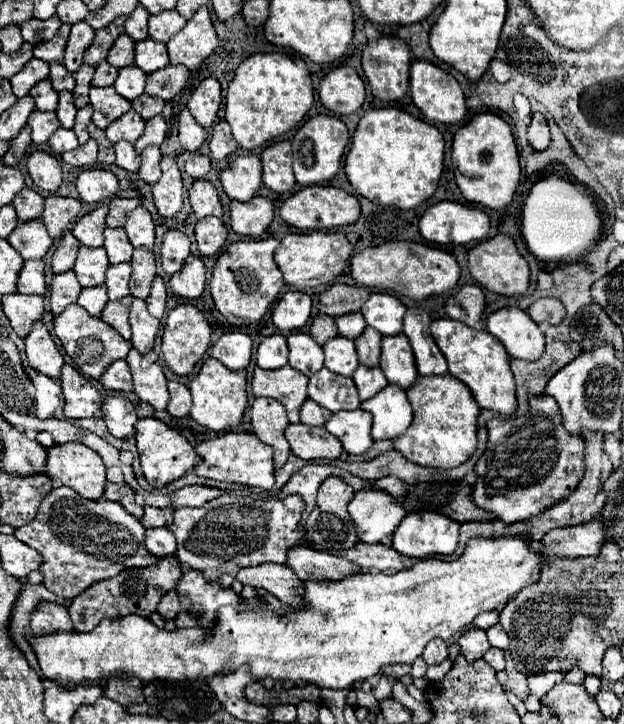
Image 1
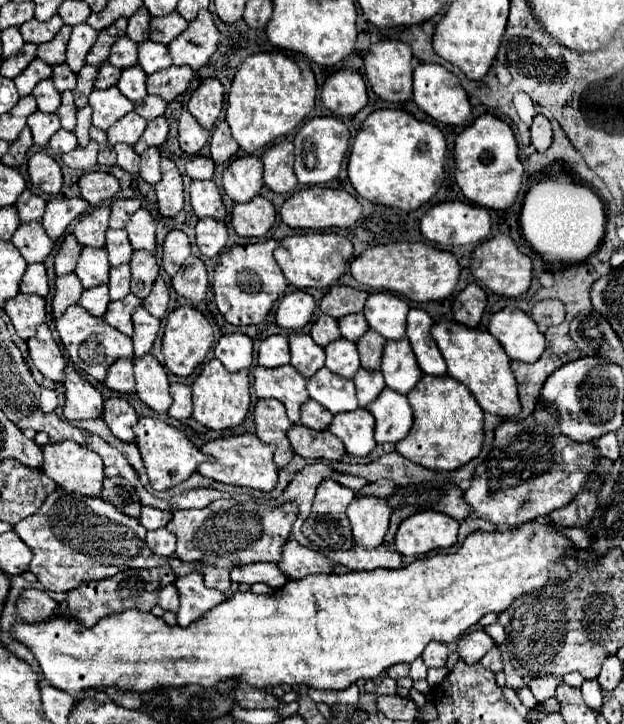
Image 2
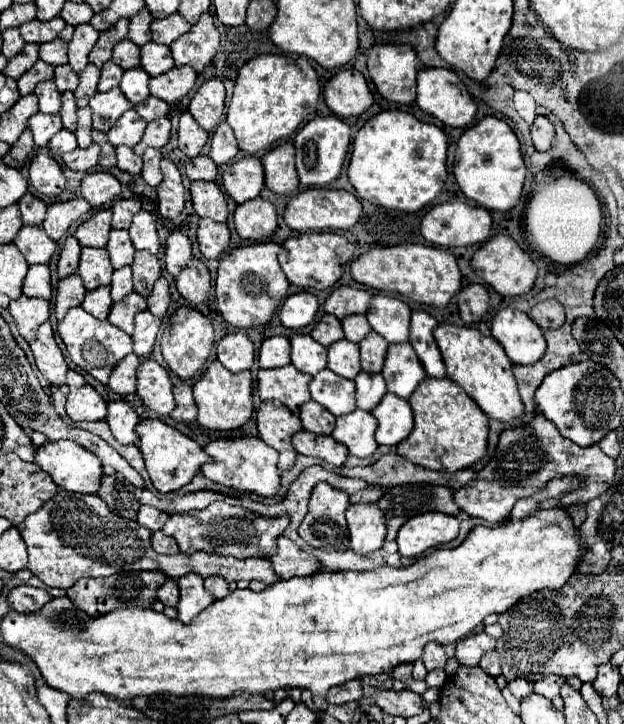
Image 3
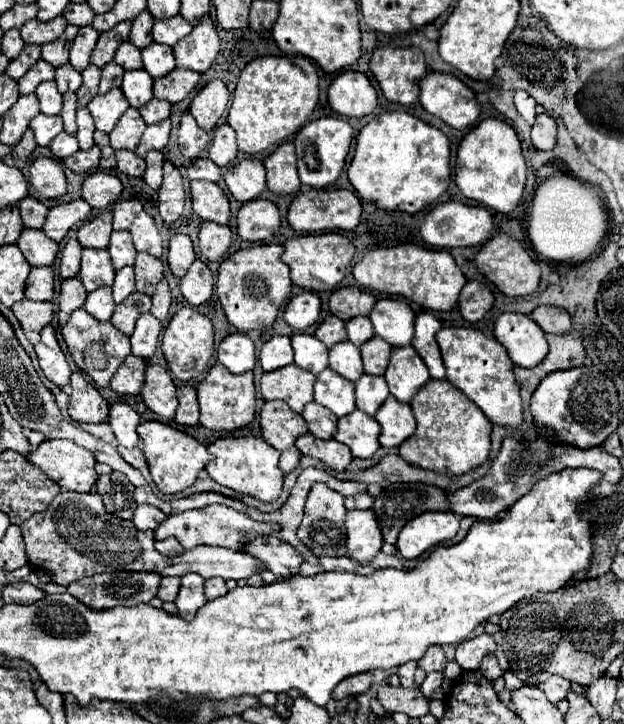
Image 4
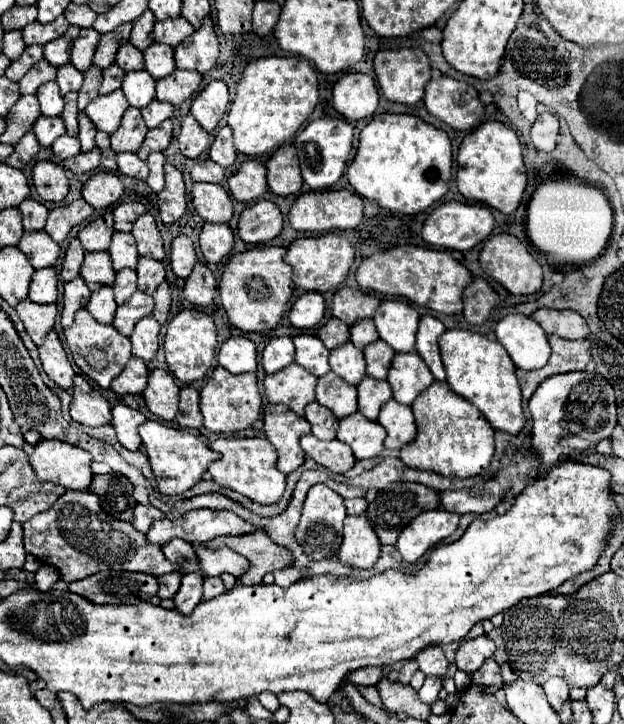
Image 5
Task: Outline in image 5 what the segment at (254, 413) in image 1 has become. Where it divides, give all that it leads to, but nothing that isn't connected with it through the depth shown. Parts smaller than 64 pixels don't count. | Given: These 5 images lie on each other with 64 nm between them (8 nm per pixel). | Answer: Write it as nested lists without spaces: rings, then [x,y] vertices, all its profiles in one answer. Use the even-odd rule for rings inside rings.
[[[268,404],[264,410],[264,432],[272,446],[278,450],[278,470],[284,474],[294,472],[304,462],[300,438],[310,434],[308,420],[296,416],[284,404]]]

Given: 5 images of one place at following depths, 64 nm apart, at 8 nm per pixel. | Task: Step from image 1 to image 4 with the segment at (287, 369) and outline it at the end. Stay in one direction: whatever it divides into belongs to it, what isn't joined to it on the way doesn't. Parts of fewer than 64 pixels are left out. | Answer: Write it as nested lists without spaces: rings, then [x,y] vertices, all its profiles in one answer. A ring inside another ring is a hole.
[[[296,364],[264,372],[260,380],[260,394],[264,400],[284,400],[296,414],[314,400],[312,384],[316,376],[304,372]]]

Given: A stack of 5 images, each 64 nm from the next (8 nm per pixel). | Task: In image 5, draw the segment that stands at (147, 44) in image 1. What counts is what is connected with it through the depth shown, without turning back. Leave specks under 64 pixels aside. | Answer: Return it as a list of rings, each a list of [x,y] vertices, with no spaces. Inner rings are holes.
[[[154,42],[148,50],[144,50],[144,66],[156,80],[168,76],[172,70],[176,70],[174,48]]]

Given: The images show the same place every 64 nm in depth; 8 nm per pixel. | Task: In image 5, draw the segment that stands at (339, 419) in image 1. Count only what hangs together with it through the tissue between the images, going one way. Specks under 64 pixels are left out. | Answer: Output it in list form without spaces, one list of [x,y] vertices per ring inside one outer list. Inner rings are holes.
[[[360,412],[340,420],[336,438],[348,444],[358,460],[374,458],[384,450],[384,428],[378,422],[366,420]]]

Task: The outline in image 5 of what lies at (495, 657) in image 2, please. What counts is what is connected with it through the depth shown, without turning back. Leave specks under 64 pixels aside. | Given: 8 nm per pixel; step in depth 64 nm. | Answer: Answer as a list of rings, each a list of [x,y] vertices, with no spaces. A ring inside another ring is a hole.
[[[488,658],[480,670],[476,670],[472,674],[472,682],[474,684],[484,684],[484,686],[494,686],[494,684],[502,684],[502,672],[500,672],[500,664],[494,658]]]

